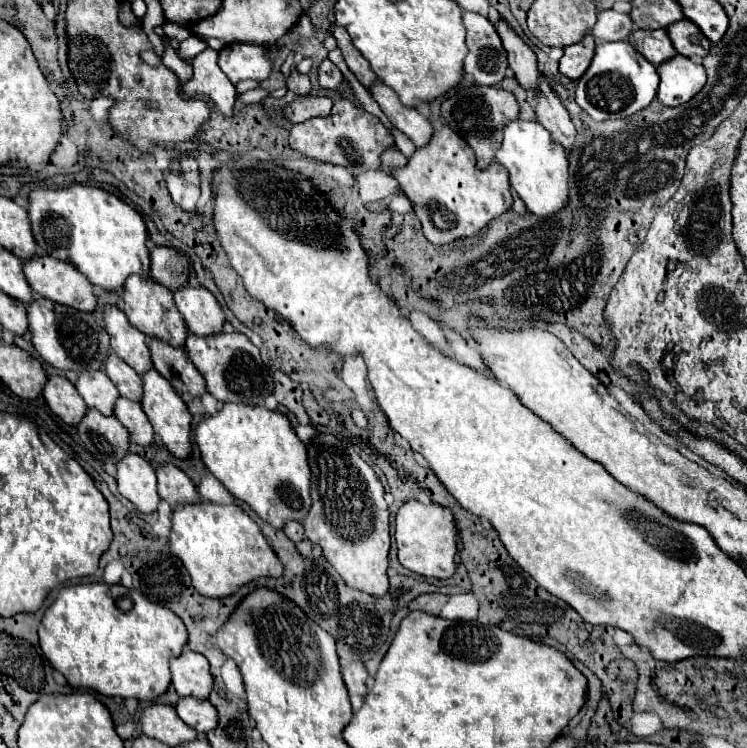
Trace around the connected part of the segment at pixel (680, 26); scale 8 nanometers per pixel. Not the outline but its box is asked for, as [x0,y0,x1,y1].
[666,18,710,60]

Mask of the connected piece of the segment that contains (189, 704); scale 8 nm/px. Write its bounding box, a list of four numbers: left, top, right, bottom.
[176,698,218,732]

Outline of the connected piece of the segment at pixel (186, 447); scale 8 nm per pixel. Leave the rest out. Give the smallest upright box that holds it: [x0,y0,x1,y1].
[142,370,192,460]

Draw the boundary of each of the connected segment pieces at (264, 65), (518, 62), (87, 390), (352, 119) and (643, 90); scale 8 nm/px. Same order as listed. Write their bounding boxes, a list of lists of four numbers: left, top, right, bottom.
[[218,42,272,84],[496,20,542,90],[76,370,120,416],[288,98,396,176],[576,40,656,122]]

